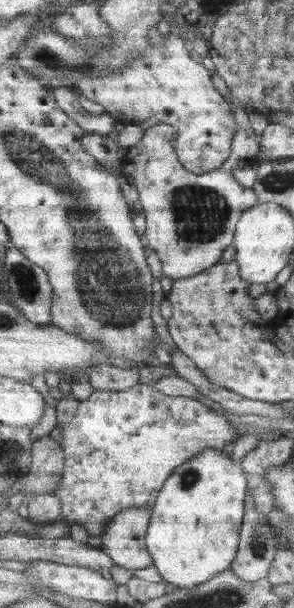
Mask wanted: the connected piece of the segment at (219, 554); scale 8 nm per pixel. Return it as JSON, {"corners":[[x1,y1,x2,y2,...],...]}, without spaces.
{"corners":[[207,449,203,453,199,454,199,457,194,457,191,462,183,465,183,468,179,468,171,478,167,481,165,488,161,491,157,505,154,507,152,521,150,524,150,532,147,537,147,546,151,551,151,554,155,559,155,566,160,571,160,574,164,578,167,584,172,588,195,588,197,589,200,585,210,582,213,578,218,577,219,574,232,569,235,563,235,559,239,556,240,545,242,542,242,528,246,518,247,500,249,498,249,491,252,485,250,477,245,473,243,467,237,466,230,456,219,451,219,449]]}

